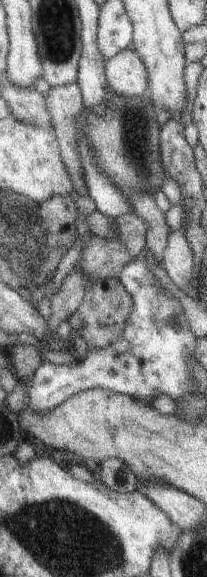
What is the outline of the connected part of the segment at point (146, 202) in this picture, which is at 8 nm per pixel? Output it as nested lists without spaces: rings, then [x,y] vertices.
[[[149,192],[136,193],[133,196],[135,203],[134,212],[142,217],[147,224],[146,250],[155,254],[160,267],[162,267],[163,254],[171,233],[171,228],[166,224],[166,214],[157,203],[155,196]]]

